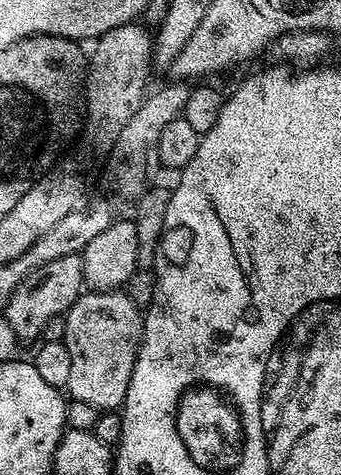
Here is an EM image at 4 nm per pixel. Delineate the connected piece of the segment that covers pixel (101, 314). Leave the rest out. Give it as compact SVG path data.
M86 291L76 299L76 303L72 303L72 307L64 314L64 320L65 342L68 355L72 359L72 371L66 384L69 396L80 403L88 403L99 411L121 410L128 383L132 379L132 367L138 358L138 343L142 339L144 317L140 309L134 305L125 291Z

